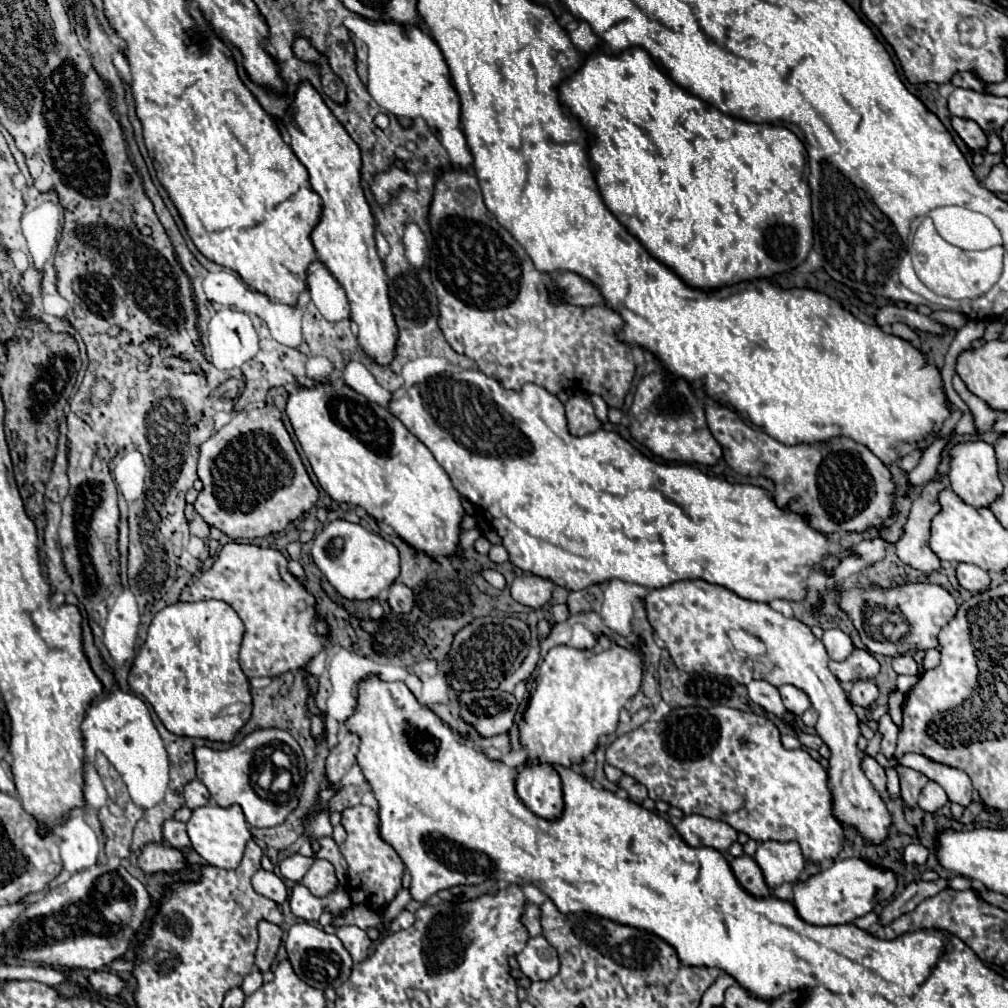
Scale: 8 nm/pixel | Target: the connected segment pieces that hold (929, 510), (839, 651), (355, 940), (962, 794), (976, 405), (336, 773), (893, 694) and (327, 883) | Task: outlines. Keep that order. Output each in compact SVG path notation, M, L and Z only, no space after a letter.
M930 482L920 498L912 504L904 536L896 544L898 558L926 574L940 570L940 558L928 548L928 536L930 536L930 518L940 510L936 504L936 496L940 490L944 490L946 484L942 482Z
M832 628L832 630L824 630L824 636L822 636L822 642L826 646L826 652L832 660L846 660L852 650L854 650L854 644L850 640L848 634L844 634L842 630L838 628Z
M340 926L336 936L342 940L344 948L350 952L354 964L360 964L366 960L368 948L370 948L370 938L366 936L364 930L360 930L358 926Z
M908 754L900 760L900 764L906 768L912 768L912 770L918 770L918 772L926 774L930 780L938 782L944 788L950 802L956 802L960 806L970 806L972 782L966 776L966 772L962 772L958 768L948 768L944 764L936 764L920 754Z
M954 372L954 388L956 388L956 392L960 394L960 398L970 406L970 410L972 410L972 414L974 414L974 424L976 424L976 428L978 428L978 434L988 432L998 412L992 410L992 408L988 408L980 398L972 396L972 394L966 390L964 382L960 380L960 376L958 376L956 372Z
M340 734L340 742L334 750L330 750L328 758L326 758L326 776L324 782L338 786L338 780L342 780L342 776L352 768L352 764L356 762L356 752L358 752L358 736L356 734Z
M890 690L888 694L888 708L890 708L890 716L892 720L900 726L900 712L902 712L902 702L904 702L904 694L900 690Z
M316 860L302 878L302 884L318 898L328 896L336 886L336 874L328 860Z

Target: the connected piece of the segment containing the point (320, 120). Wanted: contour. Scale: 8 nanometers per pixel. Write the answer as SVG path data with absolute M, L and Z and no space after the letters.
M302 80L298 84L282 122L290 134L290 146L294 154L308 168L312 190L322 198L320 222L312 230L312 244L318 254L318 260L324 262L326 268L336 276L336 280L342 284L350 300L350 318L358 324L358 342L362 350L376 362L388 364L388 360L392 360L398 332L396 332L396 322L394 322L390 300L388 300L388 276L384 272L384 264L374 244L374 216L360 188L360 150L356 148L356 142L348 136L344 126L330 112L330 108L324 104L318 90L308 80Z

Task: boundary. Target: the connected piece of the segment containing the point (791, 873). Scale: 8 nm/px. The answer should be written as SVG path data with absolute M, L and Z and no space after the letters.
M762 842L758 844L754 860L762 868L764 880L770 888L784 882L796 882L804 870L804 856L796 842Z

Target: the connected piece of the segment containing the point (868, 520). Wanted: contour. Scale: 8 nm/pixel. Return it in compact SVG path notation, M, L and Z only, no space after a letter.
M704 396L704 404L708 412L708 426L712 428L712 436L722 444L726 464L742 476L770 478L778 488L774 498L776 506L786 506L782 510L800 514L814 530L826 536L840 530L884 530L884 522L896 516L896 484L892 474L888 466L864 444L838 436L828 442L788 446L770 438L760 428L754 430L734 410L712 400L710 396Z

